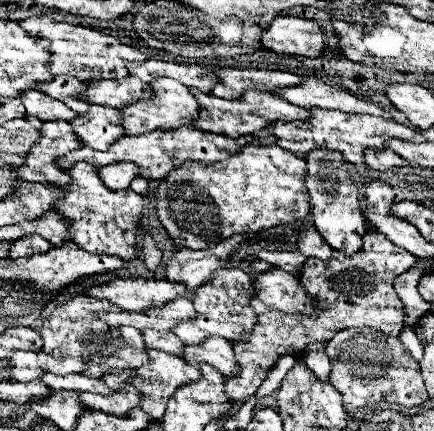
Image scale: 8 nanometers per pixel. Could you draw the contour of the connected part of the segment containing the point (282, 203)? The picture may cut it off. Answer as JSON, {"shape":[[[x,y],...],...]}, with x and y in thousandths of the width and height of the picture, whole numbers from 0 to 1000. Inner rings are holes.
{"shape":[[[565,336],[551,355],[518,374],[468,387],[463,378],[426,378],[403,392],[357,448],[362,499],[385,545],[412,578],[477,578],[505,555],[523,555],[541,541],[601,541],[638,522],[689,513],[712,494],[712,448],[703,434],[707,378],[671,350],[638,336]]]}

